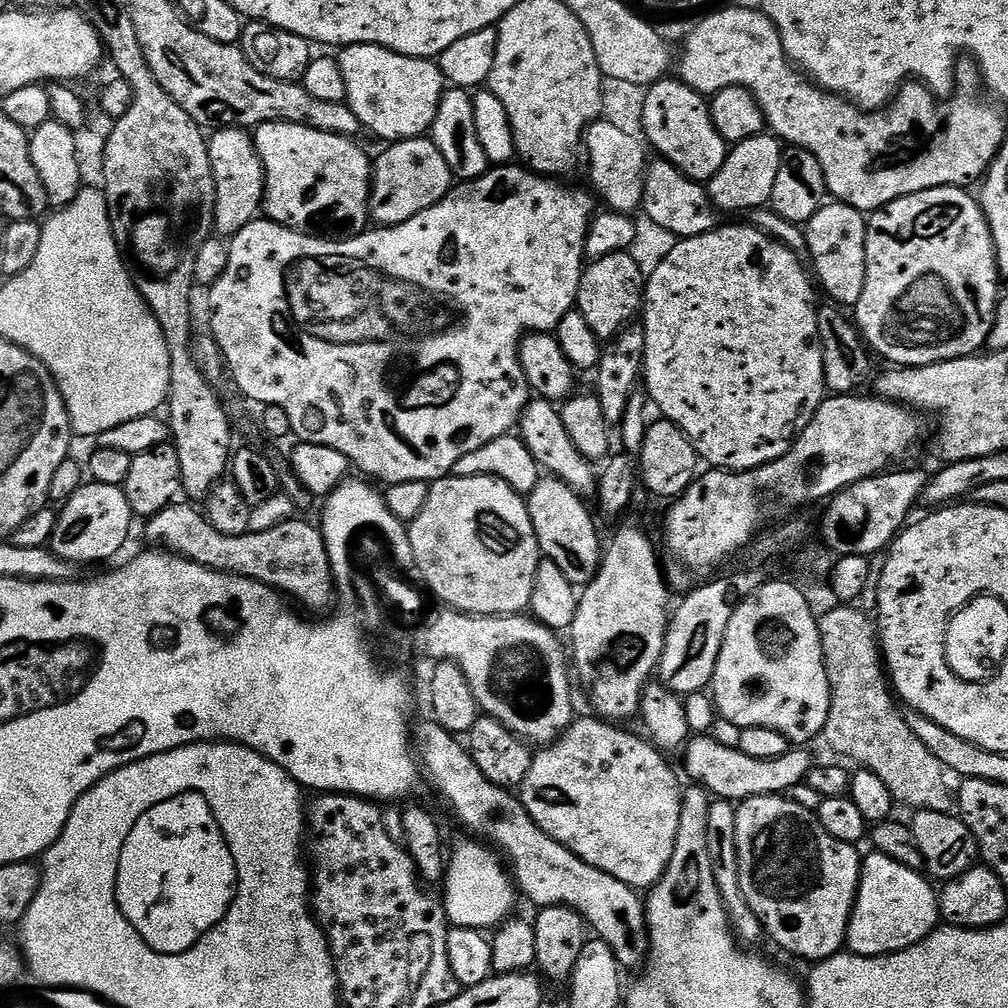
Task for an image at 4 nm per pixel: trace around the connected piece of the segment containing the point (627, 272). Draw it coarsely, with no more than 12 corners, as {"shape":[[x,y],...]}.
{"shape":[[631,251],[580,273],[575,311],[607,342],[637,319],[646,272]]}

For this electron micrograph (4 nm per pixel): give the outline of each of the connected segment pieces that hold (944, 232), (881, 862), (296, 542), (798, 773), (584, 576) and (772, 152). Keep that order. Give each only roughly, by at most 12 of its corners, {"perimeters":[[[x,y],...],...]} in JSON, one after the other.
{"perimeters":[[[964,188],[867,217],[854,323],[889,365],[977,355],[1002,277]],[[872,850],[848,923],[853,956],[889,956],[941,923],[927,875]],[[174,502],[153,545],[333,607],[323,531],[293,518],[231,536]],[[696,734],[684,768],[715,799],[791,793],[814,759],[803,747],[750,758]],[[569,484],[526,503],[541,553],[571,584],[600,568],[600,532]],[[771,134],[731,145],[706,184],[721,213],[765,207],[784,151]]]}

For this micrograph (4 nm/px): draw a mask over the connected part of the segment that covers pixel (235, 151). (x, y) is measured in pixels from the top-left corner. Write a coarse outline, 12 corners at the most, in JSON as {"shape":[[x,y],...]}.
{"shape":[[243,128],[207,137],[216,183],[214,232],[257,219],[264,163]]}

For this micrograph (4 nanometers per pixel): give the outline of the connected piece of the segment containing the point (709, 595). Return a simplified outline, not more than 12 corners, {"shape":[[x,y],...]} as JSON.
{"shape":[[732,572],[675,605],[659,683],[711,685],[734,610],[765,582]]}

